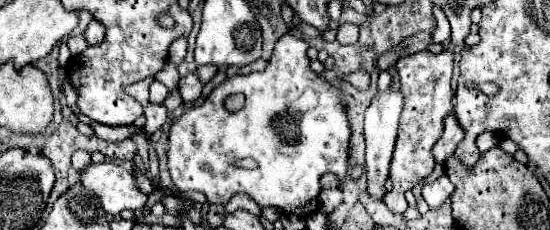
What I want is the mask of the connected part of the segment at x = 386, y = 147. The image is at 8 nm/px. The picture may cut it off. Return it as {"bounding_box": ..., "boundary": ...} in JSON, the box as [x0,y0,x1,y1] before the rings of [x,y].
{"bounding_box":[364,88,402,200],"boundary":[[[386,88],[386,92],[376,94],[372,104],[366,110],[364,120],[364,136],[366,136],[366,162],[364,170],[368,176],[368,194],[372,194],[376,200],[384,200],[386,196],[386,180],[390,176],[390,162],[392,152],[396,144],[396,130],[398,130],[398,118],[402,112],[402,92]]]}

